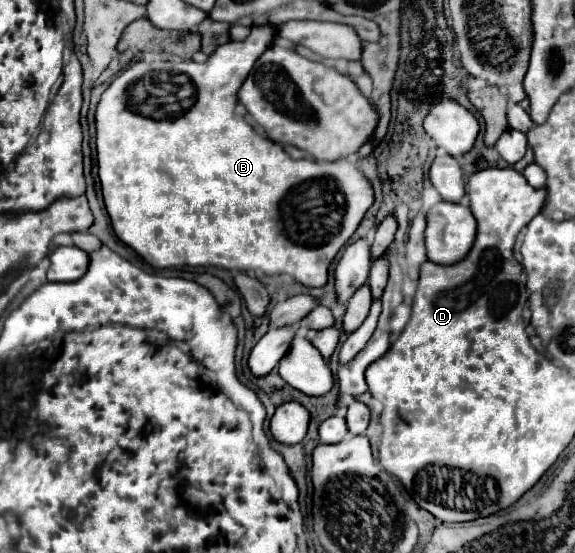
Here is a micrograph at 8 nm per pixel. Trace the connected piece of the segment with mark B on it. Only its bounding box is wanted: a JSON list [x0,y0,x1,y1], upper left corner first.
[96,26,374,286]

